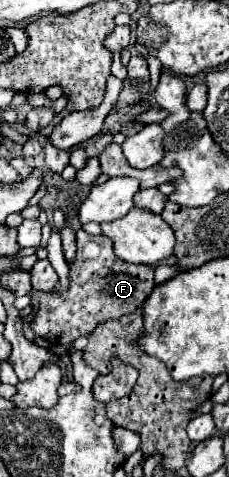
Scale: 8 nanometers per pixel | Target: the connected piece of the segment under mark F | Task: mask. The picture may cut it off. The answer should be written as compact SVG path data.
M84 229L76 231L76 261L70 265L70 285L64 293L44 291L38 293L40 307L30 321L36 337L52 345L70 345L78 337L86 337L98 323L118 319L134 313L154 289L154 269L148 265L132 265L114 255L112 241L104 235L88 235Z

